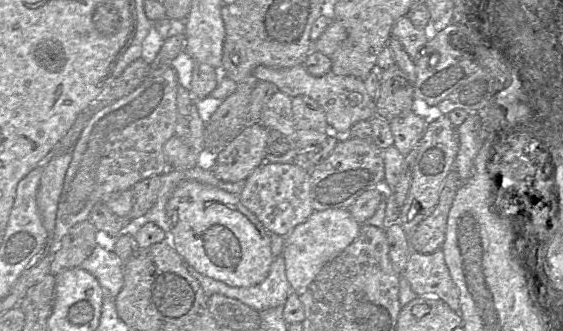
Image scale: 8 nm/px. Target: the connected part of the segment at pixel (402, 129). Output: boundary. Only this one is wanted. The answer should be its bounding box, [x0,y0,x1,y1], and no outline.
[389,111,427,156]

